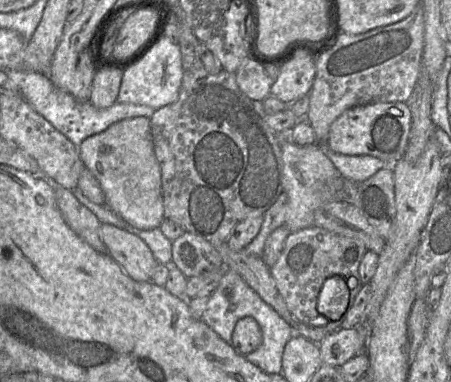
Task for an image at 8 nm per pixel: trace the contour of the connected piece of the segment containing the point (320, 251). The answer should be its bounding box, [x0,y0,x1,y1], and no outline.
[270,226,367,332]

